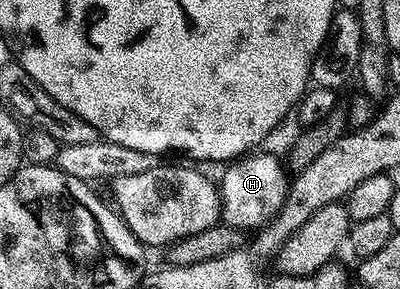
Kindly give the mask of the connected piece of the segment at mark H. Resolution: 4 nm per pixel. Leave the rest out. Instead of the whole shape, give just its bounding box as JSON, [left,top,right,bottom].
[218,153,290,228]

